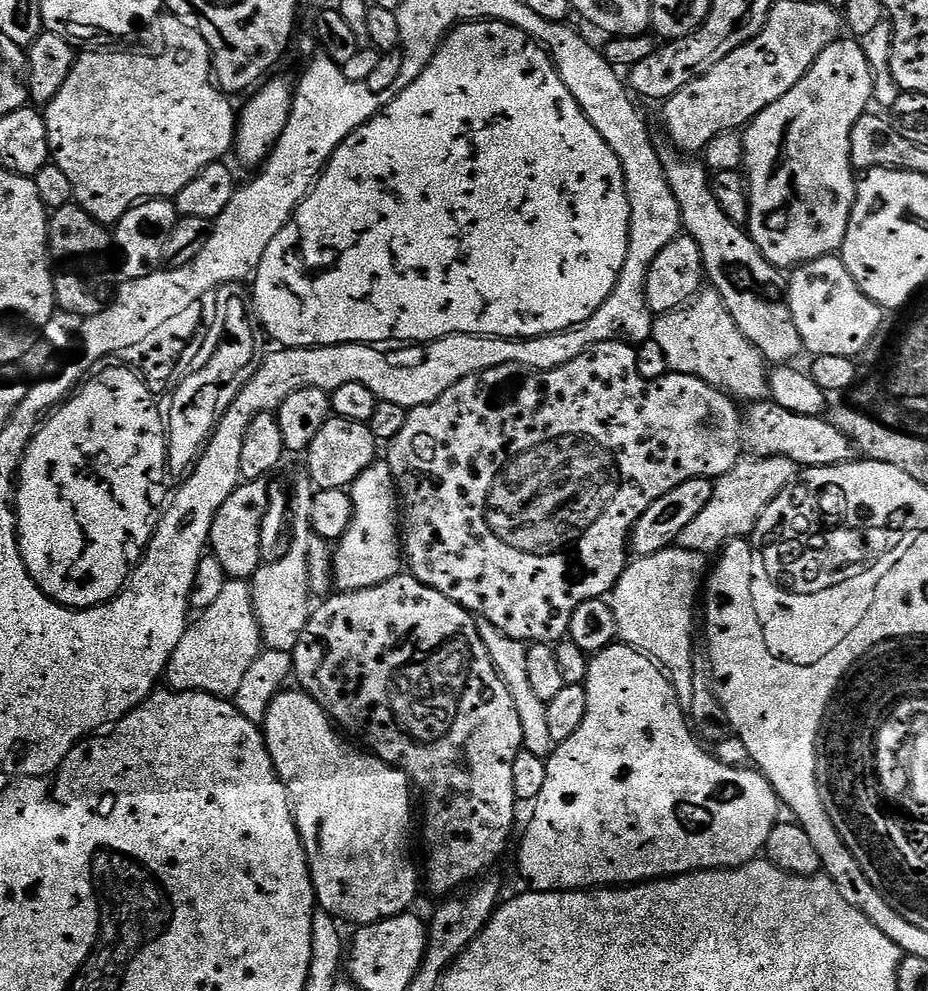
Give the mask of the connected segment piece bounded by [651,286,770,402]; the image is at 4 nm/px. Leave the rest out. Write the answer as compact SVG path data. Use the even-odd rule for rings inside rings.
M711 286L705 287L681 308L657 315L651 339L662 346L662 354L666 354L671 371L697 376L699 380L705 380L710 386L727 392L740 402L760 402L769 395L770 368L764 355L744 337L742 330L738 330L722 298Z

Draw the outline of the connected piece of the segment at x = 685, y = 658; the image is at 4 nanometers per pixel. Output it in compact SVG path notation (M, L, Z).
M673 546L671 548L663 548L658 550L658 554L650 554L649 556L636 556L629 559L628 565L624 568L622 578L618 578L618 582L613 586L610 593L610 603L614 610L614 622L616 623L617 637L623 643L627 644L629 648L636 648L638 651L649 656L650 659L656 661L661 668L664 669L668 681L674 686L674 690L678 694L678 702L682 707L688 709L690 706L690 698L694 698L694 670L692 669L692 658L694 655L694 649L692 649L692 611L697 611L698 597L702 592L702 585L705 583L706 577L710 571L710 560L705 553L698 550L686 550L679 546Z

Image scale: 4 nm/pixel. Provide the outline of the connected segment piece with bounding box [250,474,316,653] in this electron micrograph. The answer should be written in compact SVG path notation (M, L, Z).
M307 475L294 482L292 494L292 540L286 555L270 563L261 563L260 568L252 576L250 585L255 616L260 624L263 645L274 651L291 653L296 648L298 638L305 630L312 608L308 602L312 600L309 586L308 549L310 538L314 535L310 515L313 509L313 498L316 490Z

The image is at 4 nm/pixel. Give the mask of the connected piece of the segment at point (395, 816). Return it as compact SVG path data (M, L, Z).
M281 690L270 702L268 713L262 723L262 731L264 740L268 744L268 753L271 754L272 761L276 767L276 773L278 773L281 782L284 783L288 791L288 800L292 804L292 817L296 823L300 841L304 843L304 853L308 856L308 865L312 871L312 885L316 891L317 905L323 911L329 912L329 914L339 918L341 921L349 920L352 926L373 924L391 916L405 915L411 909L408 907L415 902L416 895L420 892L420 880L422 884L421 873L420 876L416 873L416 868L412 865L411 858L408 857L408 831L412 828L412 796L414 797L414 788L409 781L408 775L402 769L382 762L377 756L373 756L367 750L361 750L359 747L357 747L358 749L351 748L347 744L349 741L341 735L336 725L324 713L322 706L318 706L318 702L314 702L314 698L310 698L308 693L303 690L288 691Z

